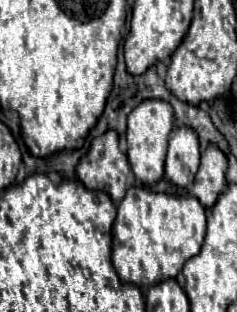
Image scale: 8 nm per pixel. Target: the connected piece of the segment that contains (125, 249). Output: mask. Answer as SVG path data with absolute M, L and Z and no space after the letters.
M129 187L127 195L117 207L113 223L113 267L121 281L137 283L141 287L177 277L181 263L189 255L197 255L201 239L205 237L205 207L193 195L153 193L147 187Z

